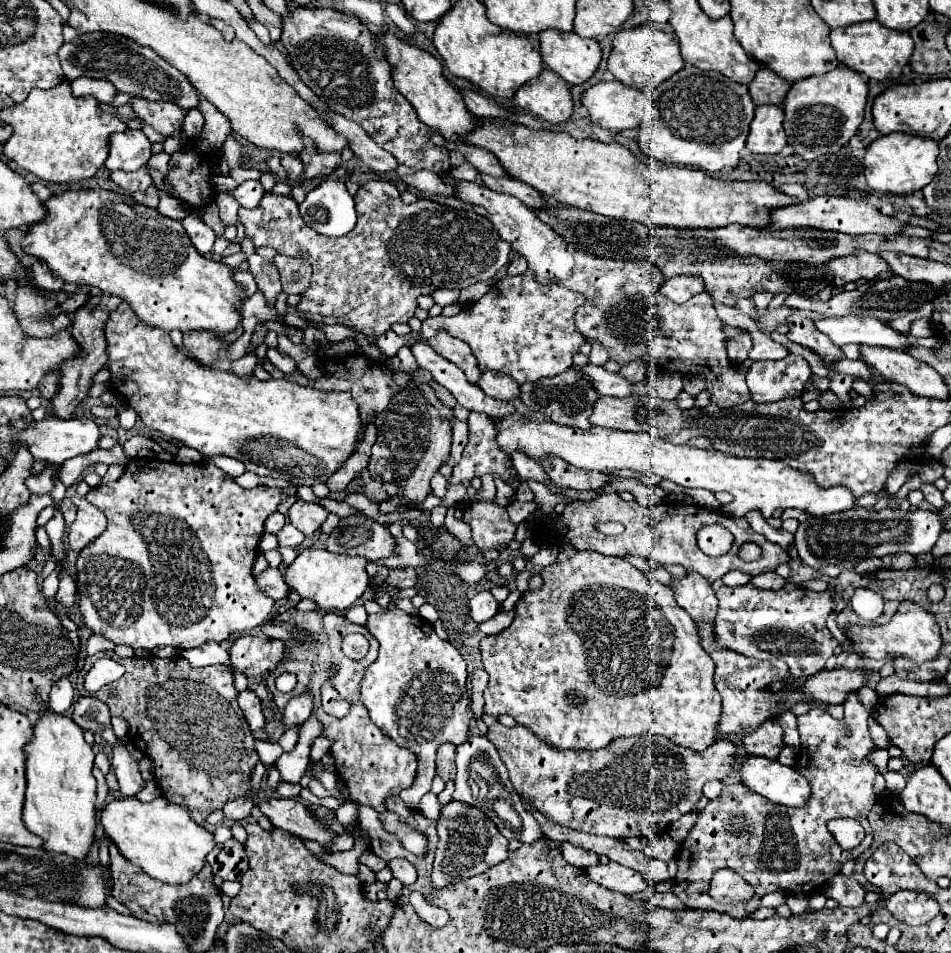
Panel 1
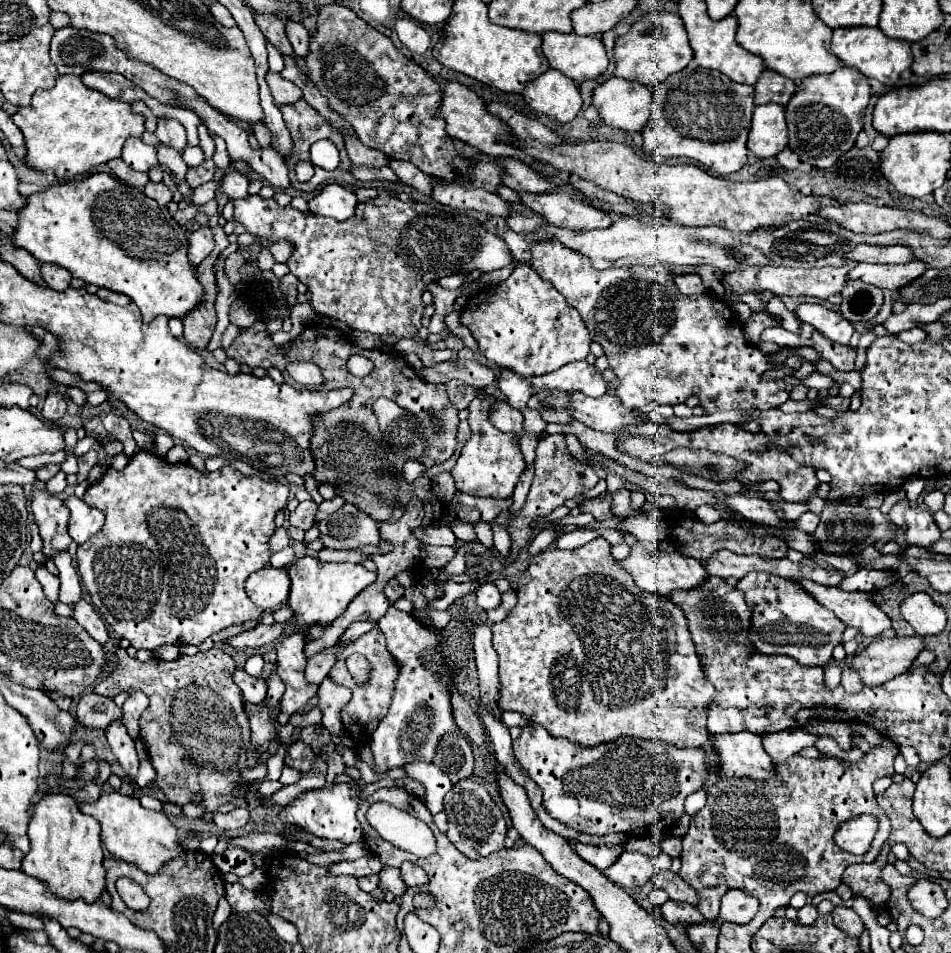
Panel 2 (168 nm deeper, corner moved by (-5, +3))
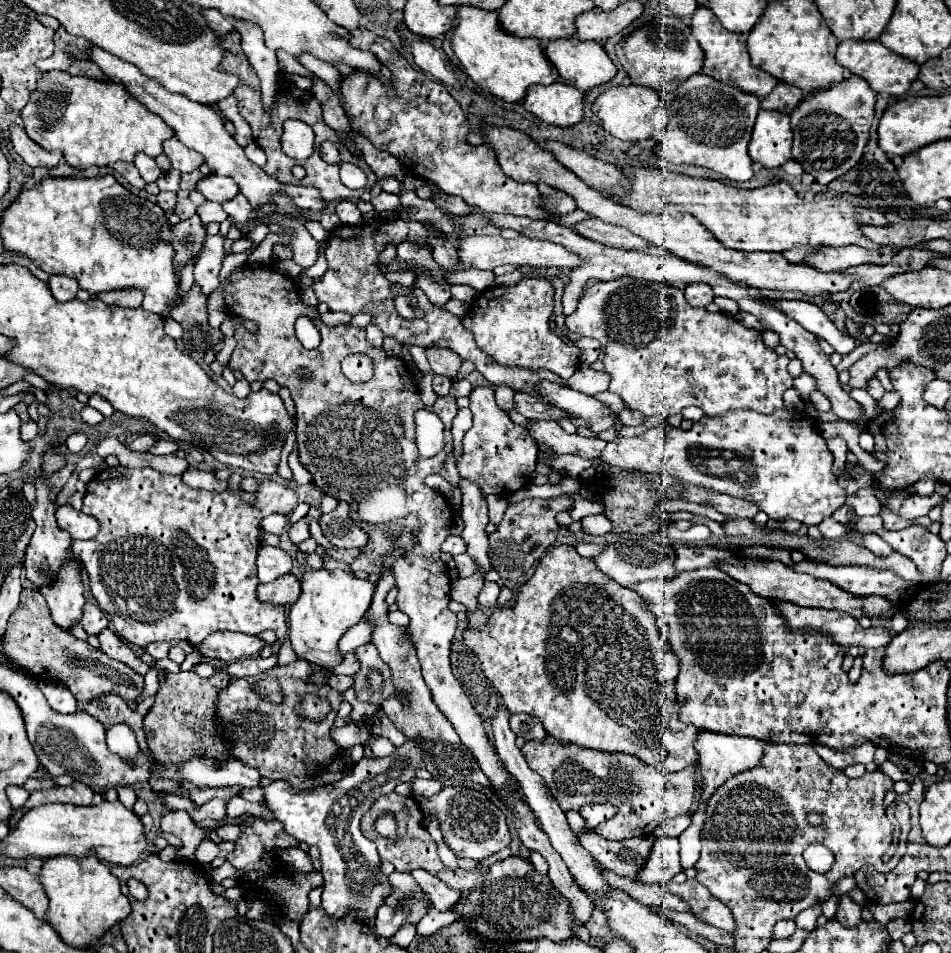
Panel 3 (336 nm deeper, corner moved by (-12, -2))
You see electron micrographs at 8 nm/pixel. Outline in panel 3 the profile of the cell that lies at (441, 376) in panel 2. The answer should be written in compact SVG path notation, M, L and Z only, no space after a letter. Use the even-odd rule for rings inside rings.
M430 347L430 349L426 349L426 357L428 357L434 373L446 375L450 379L458 377L458 371L462 367L462 359L454 351L448 351L442 347Z

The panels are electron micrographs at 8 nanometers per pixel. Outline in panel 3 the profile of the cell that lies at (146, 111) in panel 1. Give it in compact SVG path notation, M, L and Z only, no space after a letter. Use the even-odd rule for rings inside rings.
M172 135L168 141L164 141L164 153L170 159L172 167L182 173L190 173L204 163L204 157L200 153L192 151L190 147L184 147L184 143L180 143L180 139L176 135Z

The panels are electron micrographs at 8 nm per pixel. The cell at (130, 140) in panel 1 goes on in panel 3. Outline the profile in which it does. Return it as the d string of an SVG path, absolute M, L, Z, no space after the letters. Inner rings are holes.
M144 153L136 155L136 159L134 159L134 165L136 165L136 169L140 171L140 175L142 175L142 179L144 179L146 183L152 183L152 181L158 181L158 177L162 175L160 167L156 165L156 161L154 161L152 157L144 155Z

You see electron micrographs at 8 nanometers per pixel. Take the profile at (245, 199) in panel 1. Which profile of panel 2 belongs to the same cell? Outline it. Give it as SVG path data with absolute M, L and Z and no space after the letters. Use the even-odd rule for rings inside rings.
M229 172L229 174L225 174L225 176L221 178L221 182L219 182L219 190L221 190L227 198L231 198L231 200L247 198L247 196L249 196L249 194L247 194L247 186L249 186L249 180L247 180L243 174L239 174L239 172Z

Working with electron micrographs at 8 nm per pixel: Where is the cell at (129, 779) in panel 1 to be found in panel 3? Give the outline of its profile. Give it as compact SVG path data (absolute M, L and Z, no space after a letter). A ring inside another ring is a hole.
M124 723L114 725L106 731L106 743L114 755L120 755L120 759L136 759L140 751L132 729Z

